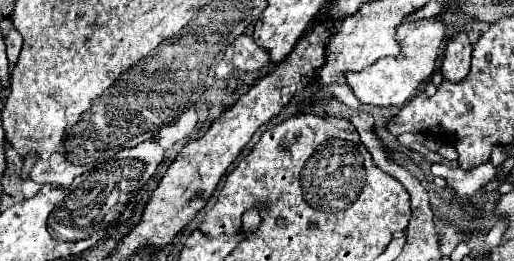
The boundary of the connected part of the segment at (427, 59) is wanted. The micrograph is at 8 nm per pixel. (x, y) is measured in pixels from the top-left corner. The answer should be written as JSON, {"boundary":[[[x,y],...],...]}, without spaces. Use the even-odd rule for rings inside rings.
{"boundary":[[[421,18],[415,22],[405,22],[397,28],[397,40],[401,42],[401,54],[395,58],[381,58],[369,68],[361,72],[347,72],[347,84],[363,104],[375,104],[375,106],[403,106],[407,104],[419,90],[423,82],[427,82],[437,64],[439,46],[447,40],[445,36],[447,24],[443,18]]]}

